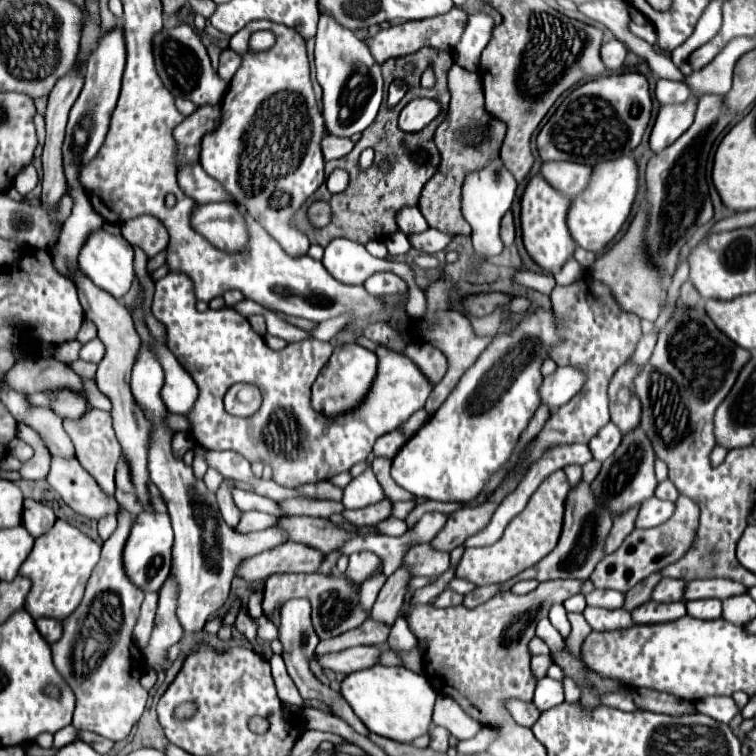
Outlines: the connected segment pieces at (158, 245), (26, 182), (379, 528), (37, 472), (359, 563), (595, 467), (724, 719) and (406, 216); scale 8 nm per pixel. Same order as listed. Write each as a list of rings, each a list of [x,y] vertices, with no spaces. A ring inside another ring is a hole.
[[[141,215],[125,221],[121,225],[121,233],[131,245],[139,245],[147,257],[155,257],[169,245],[169,233],[165,225],[161,225],[161,221],[151,215]]]
[[[27,165],[25,171],[21,171],[19,177],[17,177],[17,191],[21,193],[21,197],[27,197],[35,189],[37,183],[39,183],[39,179],[37,179],[35,167],[33,165]]]
[[[387,517],[385,521],[377,523],[373,527],[379,535],[391,535],[391,537],[401,537],[405,533],[405,521],[395,519],[395,517]]]
[[[19,427],[17,435],[35,449],[35,455],[21,465],[19,475],[23,479],[45,479],[45,475],[49,471],[49,449],[41,441],[41,437],[37,433],[33,433],[33,429]]]
[[[361,551],[361,553],[353,553],[349,555],[349,567],[345,571],[345,575],[355,581],[355,583],[363,583],[379,565],[379,557],[371,551]]]
[[[591,459],[589,463],[585,463],[585,465],[583,465],[583,481],[585,481],[585,483],[591,483],[591,481],[597,477],[599,469],[601,469],[601,463],[595,461],[595,459]]]
[[[705,697],[705,699],[697,701],[695,705],[697,705],[699,713],[705,713],[721,723],[731,723],[731,719],[741,713],[741,709],[733,701],[733,697]]]
[[[419,207],[401,209],[399,215],[397,215],[397,225],[407,235],[411,235],[411,233],[423,233],[425,229],[429,229],[429,225],[427,225],[425,217],[421,215]]]

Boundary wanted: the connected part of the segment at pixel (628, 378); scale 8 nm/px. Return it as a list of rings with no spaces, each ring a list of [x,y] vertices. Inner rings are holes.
[[[627,363],[619,367],[619,371],[613,375],[609,383],[609,399],[611,399],[611,421],[619,427],[619,431],[625,435],[639,427],[639,415],[641,405],[633,391],[633,379],[639,373],[639,365]]]

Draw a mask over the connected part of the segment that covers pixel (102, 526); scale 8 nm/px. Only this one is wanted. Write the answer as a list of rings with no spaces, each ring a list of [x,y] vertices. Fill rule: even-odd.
[[[107,515],[105,519],[101,519],[99,521],[99,535],[101,535],[101,539],[105,541],[115,531],[115,527],[117,527],[117,519],[113,515]]]

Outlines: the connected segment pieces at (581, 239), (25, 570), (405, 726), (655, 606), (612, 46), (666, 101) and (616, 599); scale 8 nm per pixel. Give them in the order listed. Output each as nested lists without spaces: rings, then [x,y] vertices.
[[[623,155],[615,161],[603,161],[601,165],[595,165],[589,189],[585,189],[579,197],[573,199],[567,215],[567,225],[577,245],[587,251],[601,253],[629,219],[637,191],[639,191],[639,167],[633,157]]]
[[[61,519],[55,521],[53,529],[35,539],[33,551],[19,569],[19,573],[29,577],[33,583],[25,601],[25,609],[31,613],[31,617],[53,617],[59,621],[67,619],[83,599],[85,585],[99,561],[99,551],[101,545],[97,541]]]
[[[373,665],[365,671],[349,673],[341,683],[341,695],[371,733],[399,743],[411,743],[413,739],[427,735],[433,723],[431,717],[437,699],[435,689],[425,675],[413,673],[405,667]]]
[[[647,601],[639,609],[631,611],[631,617],[633,617],[633,621],[637,625],[669,623],[669,621],[681,619],[683,615],[687,615],[687,609],[685,609],[685,603],[683,601],[677,601],[677,603],[655,603],[655,601]]]
[[[611,39],[611,41],[603,43],[603,47],[601,47],[601,59],[607,65],[607,69],[611,69],[611,71],[621,69],[625,57],[627,57],[627,47],[619,39]]]
[[[659,79],[657,89],[655,89],[655,97],[657,97],[657,101],[661,105],[681,105],[681,103],[689,101],[691,91],[689,91],[689,87],[685,83]]]
[[[593,589],[589,595],[585,595],[587,605],[591,607],[603,607],[603,609],[619,609],[625,601],[625,594],[610,589]]]

